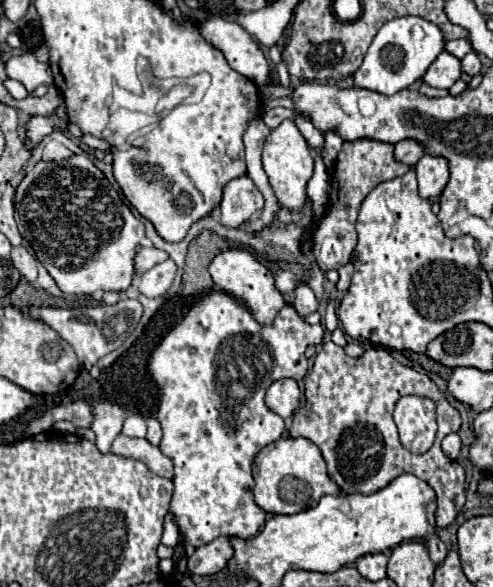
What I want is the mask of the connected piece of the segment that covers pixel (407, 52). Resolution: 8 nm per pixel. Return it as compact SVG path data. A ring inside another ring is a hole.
M398 17L382 25L378 35L374 37L368 53L364 55L364 63L354 73L354 85L360 89L376 91L382 95L394 95L400 89L410 87L414 81L418 81L430 63L442 53L444 49L444 37L442 31L432 25L426 19L420 17Z

